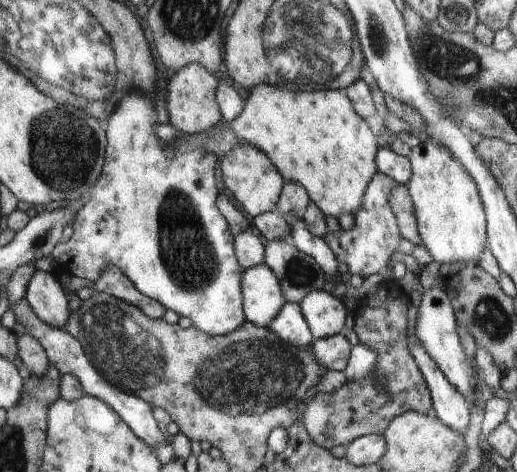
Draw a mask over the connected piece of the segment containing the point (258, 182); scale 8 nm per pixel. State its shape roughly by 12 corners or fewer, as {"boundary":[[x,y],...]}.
{"boundary":[[240,143],[218,163],[223,183],[253,217],[279,202],[281,174]]}

